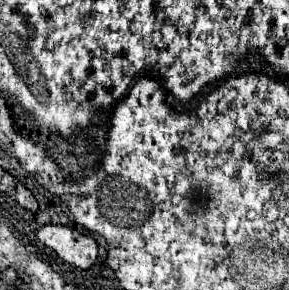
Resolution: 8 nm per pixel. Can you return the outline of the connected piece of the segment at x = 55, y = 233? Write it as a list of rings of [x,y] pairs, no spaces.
[[[43,226],[37,230],[37,238],[53,248],[65,262],[81,270],[91,268],[97,262],[97,242],[91,236],[83,236],[67,226]]]

